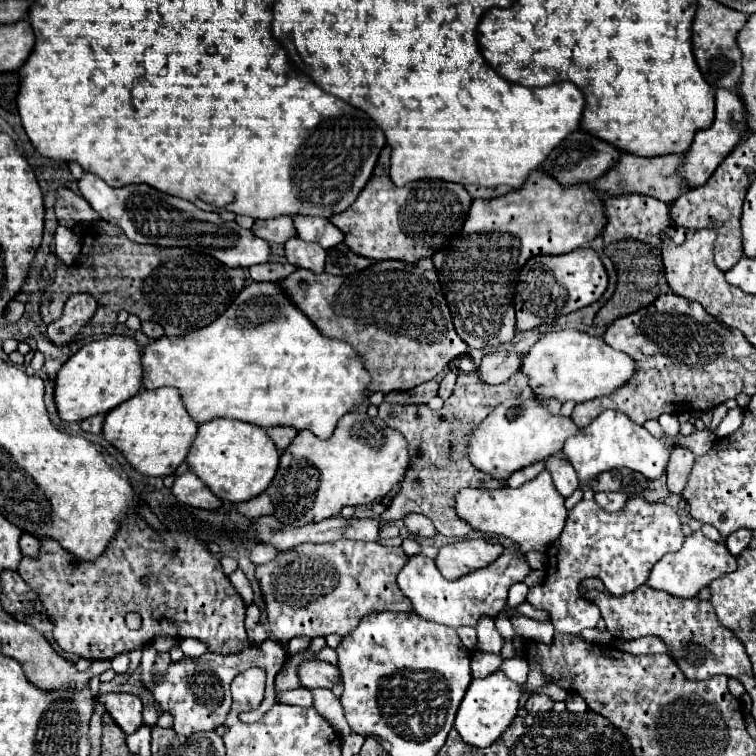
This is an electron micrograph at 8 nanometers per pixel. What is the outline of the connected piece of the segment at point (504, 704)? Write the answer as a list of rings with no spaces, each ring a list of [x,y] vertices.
[[[496,671],[484,679],[472,679],[472,683],[458,707],[454,727],[458,729],[458,733],[464,737],[464,741],[468,745],[488,747],[496,739],[500,739],[502,733],[514,721],[514,717],[518,713],[520,697],[522,697],[522,687],[516,685],[514,681],[510,681],[502,671]]]

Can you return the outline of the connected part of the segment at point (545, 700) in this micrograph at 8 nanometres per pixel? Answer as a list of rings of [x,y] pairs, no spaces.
[[[534,693],[530,695],[530,699],[526,701],[526,711],[528,713],[538,713],[538,711],[550,711],[554,707],[554,701],[548,695],[542,693]]]

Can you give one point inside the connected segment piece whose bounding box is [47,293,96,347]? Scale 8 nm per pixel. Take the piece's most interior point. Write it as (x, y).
(78, 310)

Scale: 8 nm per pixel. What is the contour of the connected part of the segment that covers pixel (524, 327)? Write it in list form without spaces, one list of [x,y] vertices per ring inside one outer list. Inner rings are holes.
[[[580,247],[564,255],[536,255],[520,271],[514,307],[518,331],[528,331],[552,323],[562,315],[598,301],[608,287],[608,273],[592,247]]]

